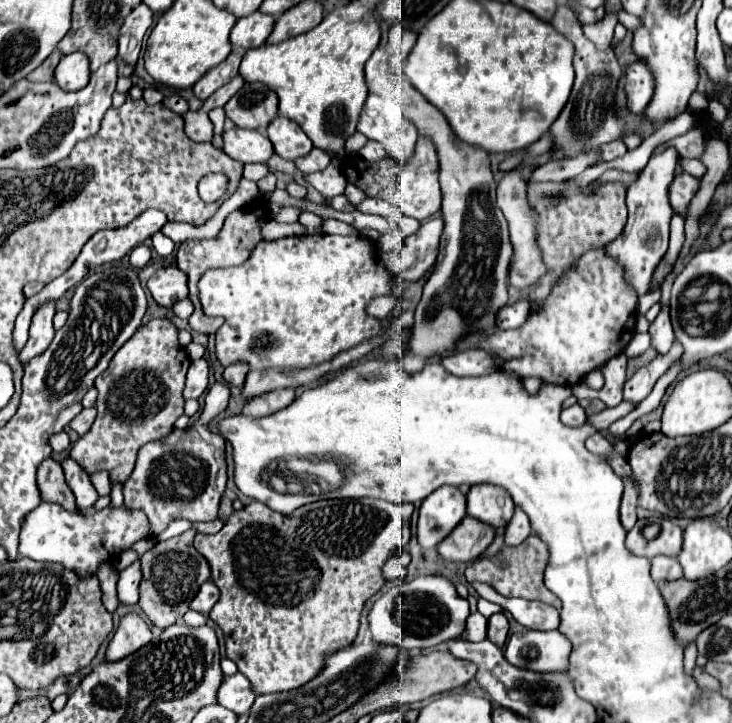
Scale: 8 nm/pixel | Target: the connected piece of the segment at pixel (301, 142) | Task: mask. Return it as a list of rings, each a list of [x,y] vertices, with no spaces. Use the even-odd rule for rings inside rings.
[[[276,116],[270,122],[268,138],[274,144],[274,152],[284,160],[302,158],[312,150],[312,140],[304,134],[304,130],[284,116]]]

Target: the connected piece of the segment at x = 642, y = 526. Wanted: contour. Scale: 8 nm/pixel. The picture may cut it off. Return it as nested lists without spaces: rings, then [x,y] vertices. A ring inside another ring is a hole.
[[[648,518],[638,520],[626,536],[626,548],[648,560],[658,554],[678,556],[682,550],[682,528],[668,518],[658,518],[654,522]]]

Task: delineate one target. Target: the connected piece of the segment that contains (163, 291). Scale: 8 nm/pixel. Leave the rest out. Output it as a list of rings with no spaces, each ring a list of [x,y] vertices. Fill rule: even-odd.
[[[168,266],[160,268],[150,280],[148,280],[148,290],[156,304],[164,308],[172,308],[178,300],[188,296],[188,286],[186,286],[186,276],[180,268]]]

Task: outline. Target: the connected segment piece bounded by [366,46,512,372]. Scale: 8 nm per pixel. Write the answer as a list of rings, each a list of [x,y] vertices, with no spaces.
[[[376,48],[366,62],[366,82],[370,92],[390,92],[390,82],[400,88],[400,104],[404,108],[404,116],[416,126],[418,134],[430,138],[438,152],[440,162],[440,186],[442,186],[442,220],[444,220],[444,234],[440,240],[440,254],[432,276],[424,286],[422,300],[416,308],[414,332],[408,344],[408,352],[402,358],[402,366],[408,372],[420,372],[426,364],[428,356],[442,354],[454,348],[458,338],[462,338],[470,330],[490,330],[496,326],[496,312],[508,304],[508,264],[512,258],[512,244],[508,238],[508,222],[496,204],[496,182],[490,170],[490,154],[480,146],[472,146],[462,142],[454,130],[450,128],[448,120],[440,110],[436,110],[402,74],[396,74],[388,64],[388,50]]]

